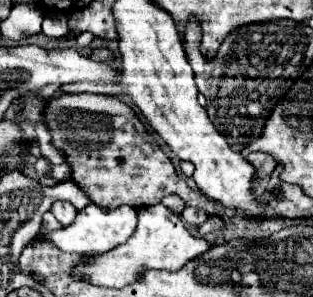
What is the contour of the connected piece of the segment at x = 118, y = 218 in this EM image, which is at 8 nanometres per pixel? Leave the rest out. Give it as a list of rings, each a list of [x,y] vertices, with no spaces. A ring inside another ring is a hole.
[[[89,204],[85,210],[81,210],[75,218],[75,222],[61,230],[41,230],[39,236],[47,242],[55,244],[63,252],[77,252],[77,254],[101,254],[107,252],[123,242],[129,240],[129,236],[137,228],[137,212],[131,206],[119,206],[113,210],[99,208],[97,204]]]

